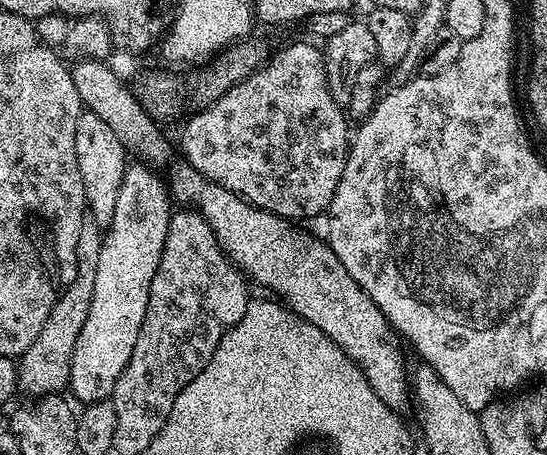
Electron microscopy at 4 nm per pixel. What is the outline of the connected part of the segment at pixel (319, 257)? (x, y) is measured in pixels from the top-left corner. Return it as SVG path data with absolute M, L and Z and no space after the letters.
M186 161L179 162L180 164L174 169L171 175L171 183L169 182L169 193L170 196L176 201L176 199L181 203L187 203L189 207L194 208L194 210L202 217L202 220L209 226L214 240L218 244L218 248L221 249L223 253L225 253L226 257L236 265L241 271L250 279L254 279L254 281L263 286L270 289L273 294L276 295L300 320L309 322L310 325L315 326L319 331L323 331L323 335L329 338L330 341L334 341L335 344L341 350L344 351L351 361L355 361L357 363L358 369L361 370L361 374L365 376L367 379L367 383L373 388L375 391L375 395L382 401L384 405L388 405L390 409L397 411L400 410L400 405L404 403L405 397L410 396L411 393L411 381L407 376L407 369L405 373L405 357L401 354L401 349L399 346L393 342L393 337L395 338L395 330L392 325L389 324L389 320L385 318L383 315L383 311L379 311L379 307L375 304L374 301L368 297L359 287L359 283L355 283L354 277L347 271L346 267L343 266L343 263L340 263L339 257L335 255L334 251L330 246L324 241L313 241L309 245L309 249L305 249L307 243L303 236L297 235L295 236L293 233L293 229L290 225L292 225L286 218L280 217L275 213L268 212L265 209L261 209L256 205L251 205L249 202L243 200L240 197L240 194L233 193L230 189L223 187L221 184L215 183L213 180L207 179L201 172L195 171L193 167L189 165Z

